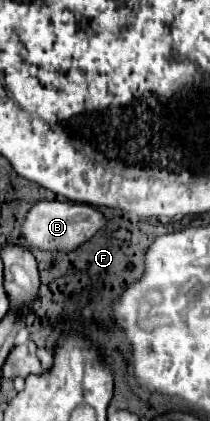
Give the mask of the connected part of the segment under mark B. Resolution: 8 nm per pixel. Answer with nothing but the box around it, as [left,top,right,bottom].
[21,201,103,253]

